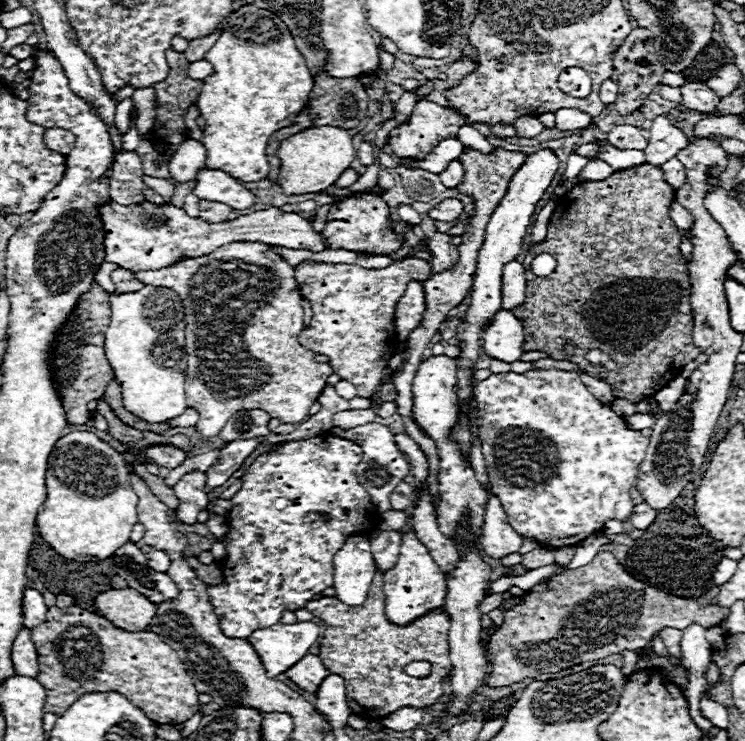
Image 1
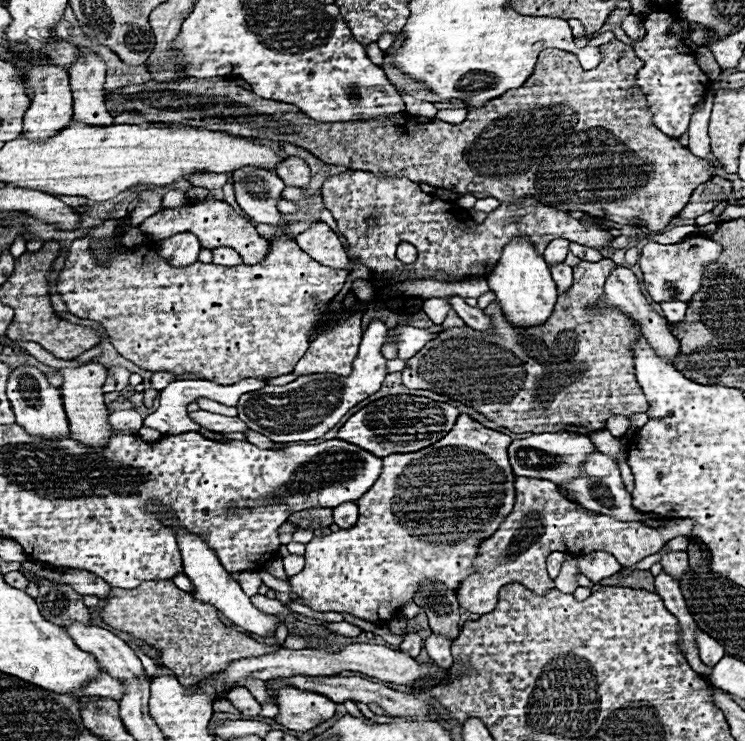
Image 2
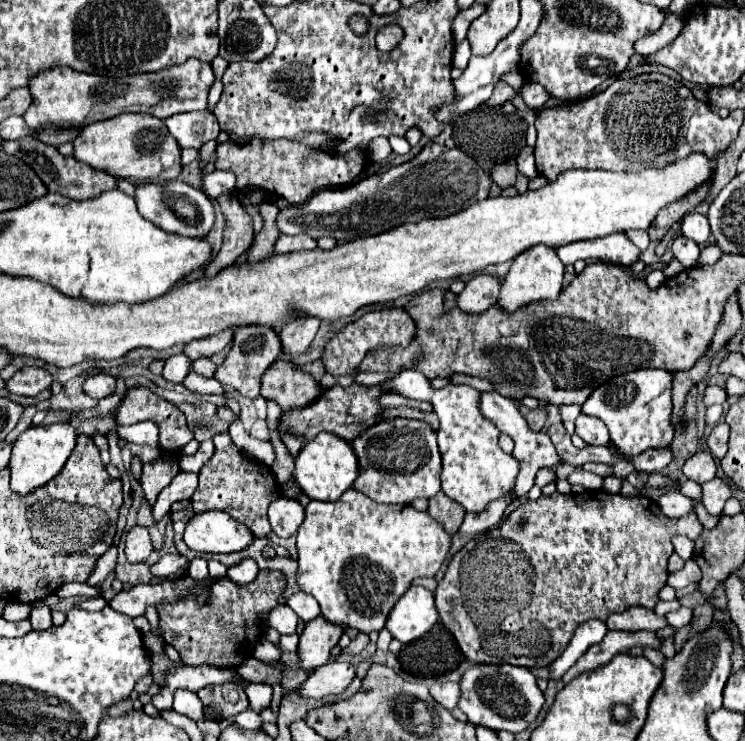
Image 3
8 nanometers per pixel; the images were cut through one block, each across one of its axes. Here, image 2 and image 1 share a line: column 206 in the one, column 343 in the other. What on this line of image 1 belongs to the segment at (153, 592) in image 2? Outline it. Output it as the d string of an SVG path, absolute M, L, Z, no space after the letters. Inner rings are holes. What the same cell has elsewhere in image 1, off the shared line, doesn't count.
M376 572L374 582L368 592L368 600L362 606L346 606L338 598L320 598L310 600L306 606L316 618L326 624L326 630L320 640L320 658L328 672L340 674L346 680L346 696L352 698L356 704L368 708L368 718L384 718L390 712L396 712L402 706L412 708L428 708L430 704L438 702L442 696L442 678L452 670L450 662L450 646L448 646L448 630L450 620L442 614L442 610L432 610L420 620L414 620L410 626L394 626L384 616L384 590L382 590L382 572ZM412 660L428 660L432 662L432 674L428 678L412 678L404 674L404 666Z

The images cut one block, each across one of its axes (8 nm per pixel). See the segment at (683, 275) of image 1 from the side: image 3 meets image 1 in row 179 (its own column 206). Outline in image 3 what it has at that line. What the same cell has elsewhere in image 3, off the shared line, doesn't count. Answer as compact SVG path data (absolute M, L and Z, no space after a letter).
M260 570L256 582L248 586L236 586L228 578L212 582L212 604L198 606L192 600L182 600L180 604L168 604L168 608L158 608L162 638L176 648L184 664L210 664L218 668L236 668L252 656L252 650L262 638L258 630L260 618L272 610L282 600L286 588L284 574L276 570Z

